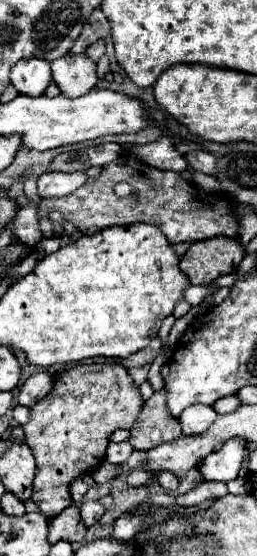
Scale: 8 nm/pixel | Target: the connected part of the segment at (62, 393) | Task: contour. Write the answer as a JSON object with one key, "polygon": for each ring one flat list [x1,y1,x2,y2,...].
{"polygon":[[119,362,79,364,57,374,53,392,31,408,31,420,23,426,25,442,37,462,31,500,43,514,53,518,71,506,71,482,79,476,93,474,101,466,109,436,119,428,129,430,137,414,141,414,141,406,139,386,135,386,127,368]]}

